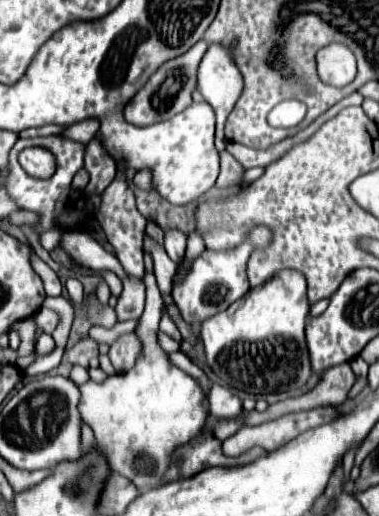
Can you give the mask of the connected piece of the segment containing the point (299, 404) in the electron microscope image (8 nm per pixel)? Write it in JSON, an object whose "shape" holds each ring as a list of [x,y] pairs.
{"shape":[[[348,363],[336,365],[328,373],[322,373],[318,385],[312,391],[308,391],[296,399],[286,399],[286,401],[274,403],[264,413],[258,413],[256,409],[252,409],[248,413],[244,411],[242,413],[244,425],[258,425],[264,421],[278,419],[278,417],[292,413],[292,411],[314,409],[320,405],[334,405],[334,407],[342,405],[346,401],[350,389],[352,389],[352,385],[354,385],[354,381],[356,381],[356,375]]]}

